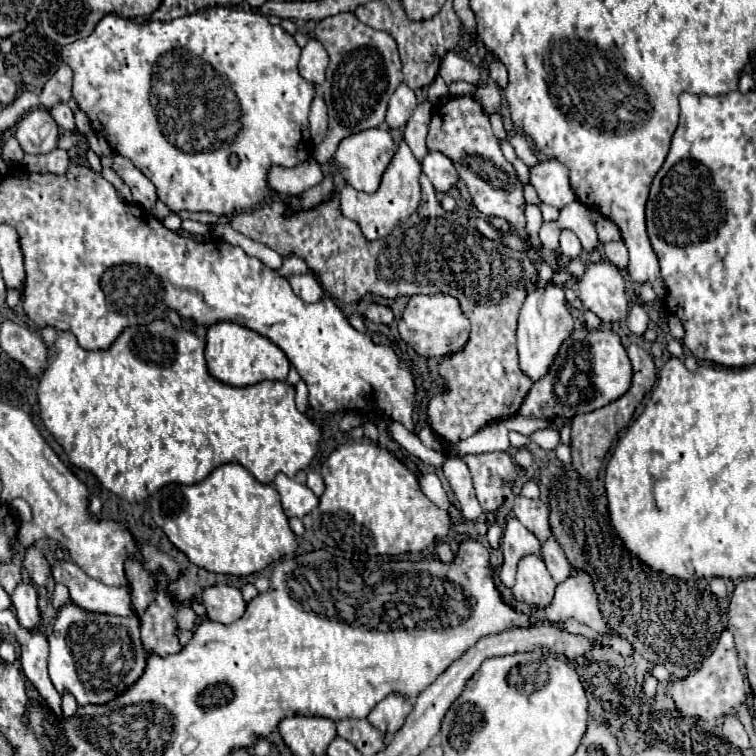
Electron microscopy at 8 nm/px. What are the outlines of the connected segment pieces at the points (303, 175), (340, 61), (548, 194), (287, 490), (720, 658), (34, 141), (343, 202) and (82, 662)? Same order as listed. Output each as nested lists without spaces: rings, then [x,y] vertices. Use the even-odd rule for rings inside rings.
[[[308,159],[296,167],[270,167],[268,187],[278,195],[300,195],[304,189],[322,181],[322,171],[314,159]]]
[[[338,13],[334,17],[326,17],[316,23],[314,33],[330,53],[326,81],[320,87],[328,107],[328,133],[314,151],[314,159],[318,163],[328,163],[332,159],[332,153],[336,153],[336,145],[344,137],[384,123],[390,95],[404,81],[404,77],[394,37],[388,31],[366,27],[356,19],[354,13]]]
[[[556,159],[540,161],[538,165],[530,167],[530,185],[538,191],[542,203],[556,209],[576,201],[576,193],[568,181],[568,167]]]
[[[278,473],[274,477],[272,485],[276,487],[284,513],[288,517],[304,517],[318,505],[318,497],[306,485],[296,483],[294,479],[286,477],[284,473]]]
[[[726,627],[718,637],[716,649],[712,649],[712,653],[708,653],[708,657],[704,657],[698,671],[688,675],[686,679],[670,681],[668,689],[670,689],[670,695],[676,703],[676,707],[682,713],[686,713],[690,717],[702,717],[712,727],[722,725],[726,715],[734,715],[738,705],[746,701],[746,687],[744,687],[744,673],[742,673],[742,667],[740,667],[736,649],[734,649],[732,631]]]
[[[46,109],[28,111],[16,125],[16,139],[24,153],[44,155],[58,147],[58,125]]]
[[[404,137],[398,141],[396,153],[388,165],[388,169],[382,175],[380,187],[376,193],[366,195],[366,193],[354,193],[354,189],[350,185],[346,185],[340,191],[340,207],[344,217],[356,221],[362,229],[362,233],[372,241],[372,239],[380,239],[386,237],[400,221],[406,221],[418,207],[420,203],[420,163],[418,159],[412,155],[408,143],[404,141]]]
[[[74,603],[60,607],[50,641],[48,671],[54,687],[70,691],[80,705],[86,703],[106,703],[116,693],[122,693],[140,673],[144,673],[146,651],[140,641],[140,619],[138,617],[118,617],[106,613],[90,613]]]

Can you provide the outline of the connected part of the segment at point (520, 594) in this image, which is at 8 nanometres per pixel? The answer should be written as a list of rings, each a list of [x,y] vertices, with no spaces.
[[[524,555],[518,561],[516,585],[512,587],[514,597],[530,607],[544,607],[552,601],[556,583],[550,577],[540,555]]]

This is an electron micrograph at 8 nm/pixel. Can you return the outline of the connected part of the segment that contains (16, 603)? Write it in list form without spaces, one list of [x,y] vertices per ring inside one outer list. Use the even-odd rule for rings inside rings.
[[[22,581],[16,585],[16,589],[10,595],[12,607],[20,619],[20,623],[26,629],[34,629],[38,625],[38,595],[36,595],[36,585],[32,581]]]

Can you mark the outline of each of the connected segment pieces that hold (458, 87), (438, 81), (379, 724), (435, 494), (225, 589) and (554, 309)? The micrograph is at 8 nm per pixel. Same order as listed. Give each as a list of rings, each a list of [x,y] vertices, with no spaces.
[[[456,81],[450,85],[450,95],[472,95],[474,91],[476,91],[476,87],[466,81]]]
[[[436,77],[434,83],[428,87],[428,99],[430,99],[430,103],[432,105],[438,105],[446,97],[448,97],[448,85],[444,83],[442,77]]]
[[[388,695],[380,701],[370,715],[366,717],[370,725],[374,725],[386,739],[390,739],[406,721],[408,713],[412,711],[412,703],[402,695]]]
[[[423,474],[419,478],[419,485],[421,490],[424,491],[424,495],[426,495],[426,497],[428,497],[432,503],[439,508],[448,511],[451,503],[436,474]]]
[[[212,585],[212,587],[206,587],[202,591],[202,605],[206,607],[206,615],[214,621],[220,621],[220,623],[232,623],[236,619],[240,619],[244,615],[244,609],[246,609],[246,603],[242,599],[242,593],[240,589],[232,587],[232,585]]]
[[[534,287],[534,293],[526,295],[526,301],[522,305],[520,317],[518,317],[518,355],[520,355],[520,367],[532,381],[538,381],[548,373],[548,365],[552,363],[552,357],[556,357],[556,349],[564,343],[564,337],[572,333],[574,319],[566,307],[565,290],[563,287]]]

